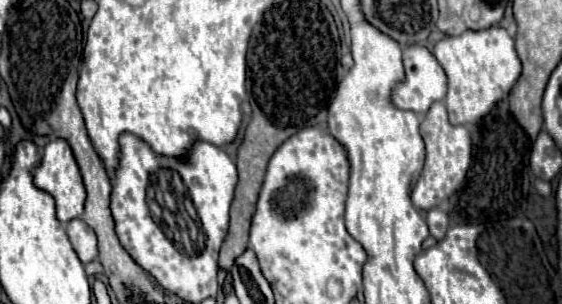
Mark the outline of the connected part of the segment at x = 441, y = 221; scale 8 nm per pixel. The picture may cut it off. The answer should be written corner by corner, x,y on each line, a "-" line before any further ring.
433,209
427,213
427,225
429,225
429,231
435,239
443,239
445,237
445,231
447,231
447,225
449,225
449,217
441,211
441,209

